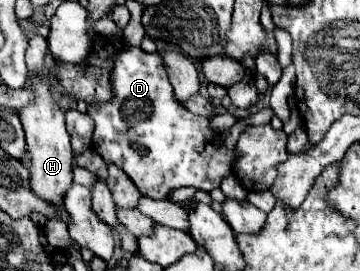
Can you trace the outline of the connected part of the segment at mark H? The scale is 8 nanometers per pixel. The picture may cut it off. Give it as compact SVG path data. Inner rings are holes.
M45 81L35 83L35 103L25 107L19 117L27 137L27 153L31 155L31 169L29 169L29 183L31 191L43 201L53 203L55 209L63 209L63 197L73 183L73 151L69 143L69 133L65 129L65 115L59 105L51 99L49 87Z

